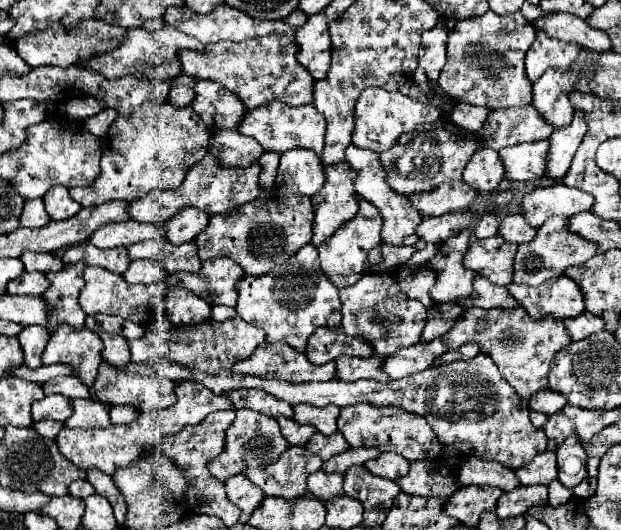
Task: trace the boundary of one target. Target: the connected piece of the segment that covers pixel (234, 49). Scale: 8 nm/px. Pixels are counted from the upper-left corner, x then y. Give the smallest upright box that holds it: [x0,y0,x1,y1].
[178,34,314,110]

